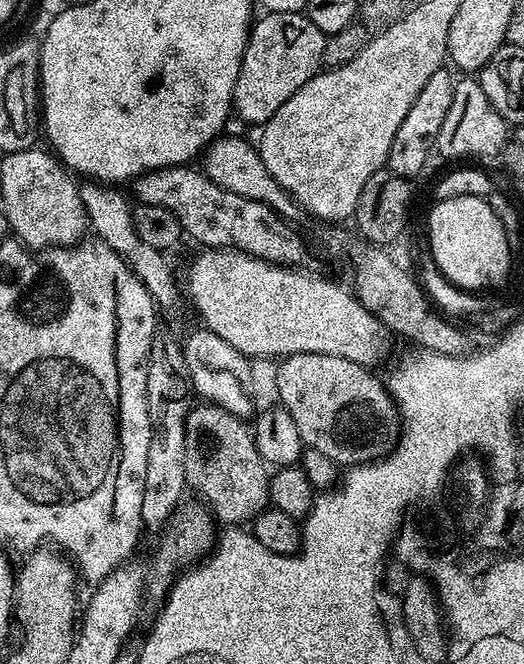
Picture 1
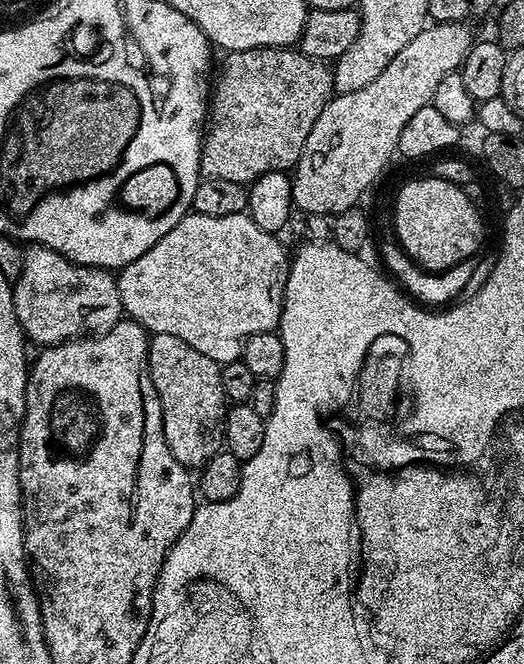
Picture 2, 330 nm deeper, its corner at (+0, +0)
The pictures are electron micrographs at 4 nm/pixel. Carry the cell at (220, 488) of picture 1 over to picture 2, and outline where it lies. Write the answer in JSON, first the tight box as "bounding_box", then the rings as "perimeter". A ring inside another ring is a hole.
{"bounding_box":[148,334,229,470],"perimeter":[[[155,334],[148,342],[148,374],[154,390],[162,406],[162,422],[164,437],[170,454],[185,468],[199,470],[205,462],[214,458],[224,447],[224,418],[228,414],[229,405],[226,403],[224,387],[222,386],[221,365],[215,364],[202,350],[194,350],[182,338],[174,338],[174,334]]]}

